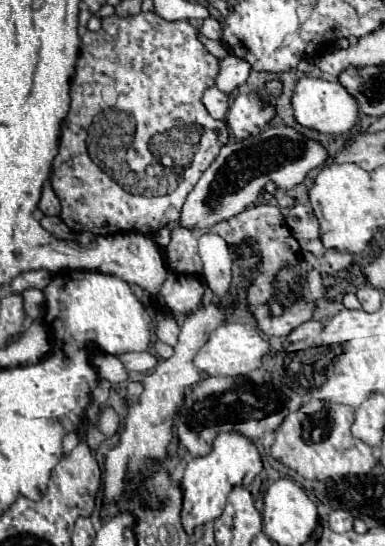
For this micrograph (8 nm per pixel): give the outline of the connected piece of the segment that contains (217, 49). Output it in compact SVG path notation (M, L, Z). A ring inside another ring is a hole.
M202 33L198 35L200 37L200 41L208 47L208 51L214 55L214 57L218 57L218 59L224 59L226 55L228 55L228 49L220 43L220 41L212 41L212 39L206 39Z

